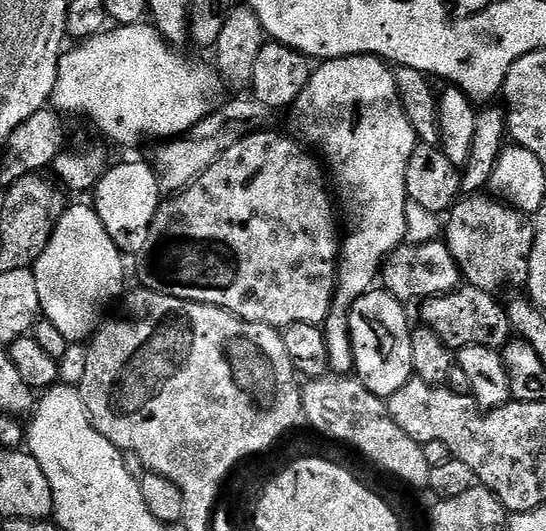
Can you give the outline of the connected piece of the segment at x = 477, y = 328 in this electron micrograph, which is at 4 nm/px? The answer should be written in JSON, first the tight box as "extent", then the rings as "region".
{"extent":[419,283,513,351],"region":[[[467,283],[446,295],[432,297],[419,306],[423,328],[434,331],[442,343],[453,351],[462,347],[490,347],[500,351],[509,341],[513,340],[512,324],[508,318],[508,310],[503,304],[496,302],[497,298],[491,293]]]}

